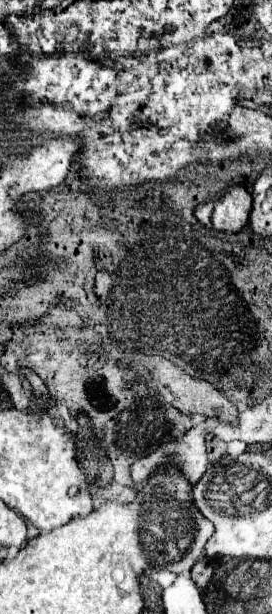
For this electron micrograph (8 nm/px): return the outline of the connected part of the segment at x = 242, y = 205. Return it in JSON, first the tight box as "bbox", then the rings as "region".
{"bbox":[195,185,253,233],"region":[[[231,185],[221,199],[199,205],[195,209],[195,217],[201,225],[213,227],[215,231],[239,233],[249,221],[251,205],[253,205],[253,199],[245,191],[245,187]]]}

